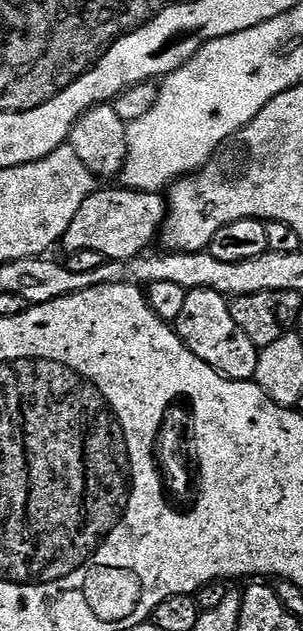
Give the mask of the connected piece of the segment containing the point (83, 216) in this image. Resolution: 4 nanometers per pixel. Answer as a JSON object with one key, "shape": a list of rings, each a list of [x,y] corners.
{"shape":[[[97,188],[87,196],[87,200],[83,200],[83,208],[79,208],[64,236],[66,251],[91,248],[91,252],[99,252],[108,261],[125,262],[129,258],[142,257],[152,247],[149,245],[158,241],[165,224],[166,199],[157,192],[120,189]]]}

